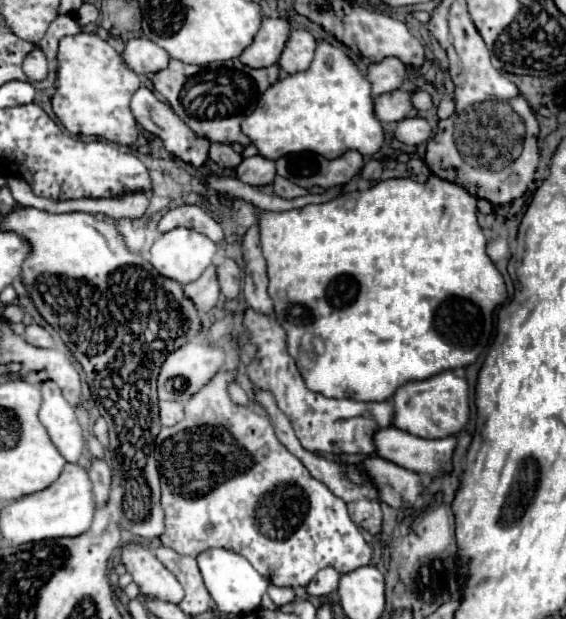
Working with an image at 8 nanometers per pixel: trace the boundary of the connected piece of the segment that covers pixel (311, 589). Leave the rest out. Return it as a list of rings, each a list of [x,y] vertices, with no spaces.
[[[323,568],[317,572],[317,576],[311,580],[311,584],[307,586],[307,592],[313,596],[325,596],[337,590],[339,586],[339,578],[341,574],[333,568]]]

